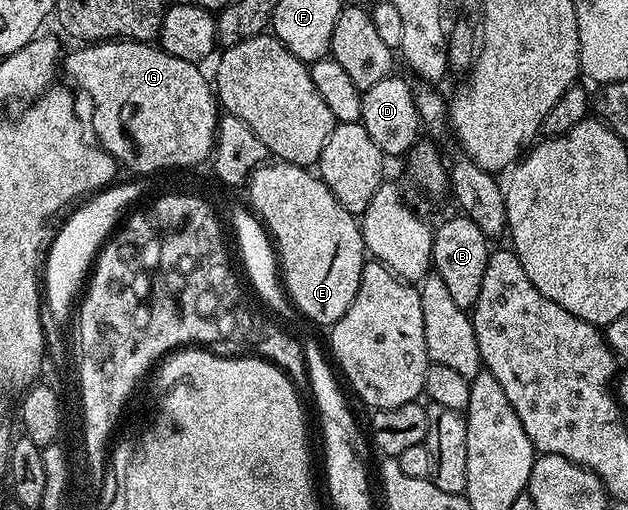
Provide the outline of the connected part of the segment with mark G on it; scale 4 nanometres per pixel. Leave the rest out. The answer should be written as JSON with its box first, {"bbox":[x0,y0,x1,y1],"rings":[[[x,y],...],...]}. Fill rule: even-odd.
{"bbox":[61,40,221,170],"rings":[[[108,40],[106,42],[91,42],[86,46],[79,46],[76,52],[71,52],[62,57],[61,72],[69,79],[75,80],[74,87],[88,92],[90,103],[103,106],[119,104],[119,116],[129,116],[129,110],[147,110],[147,118],[155,118],[163,126],[163,165],[182,164],[185,170],[191,170],[194,164],[199,164],[203,159],[210,157],[215,151],[215,132],[219,128],[221,115],[220,105],[212,84],[202,72],[199,64],[185,62],[185,58],[173,58],[163,48],[151,42],[141,40]]]}

